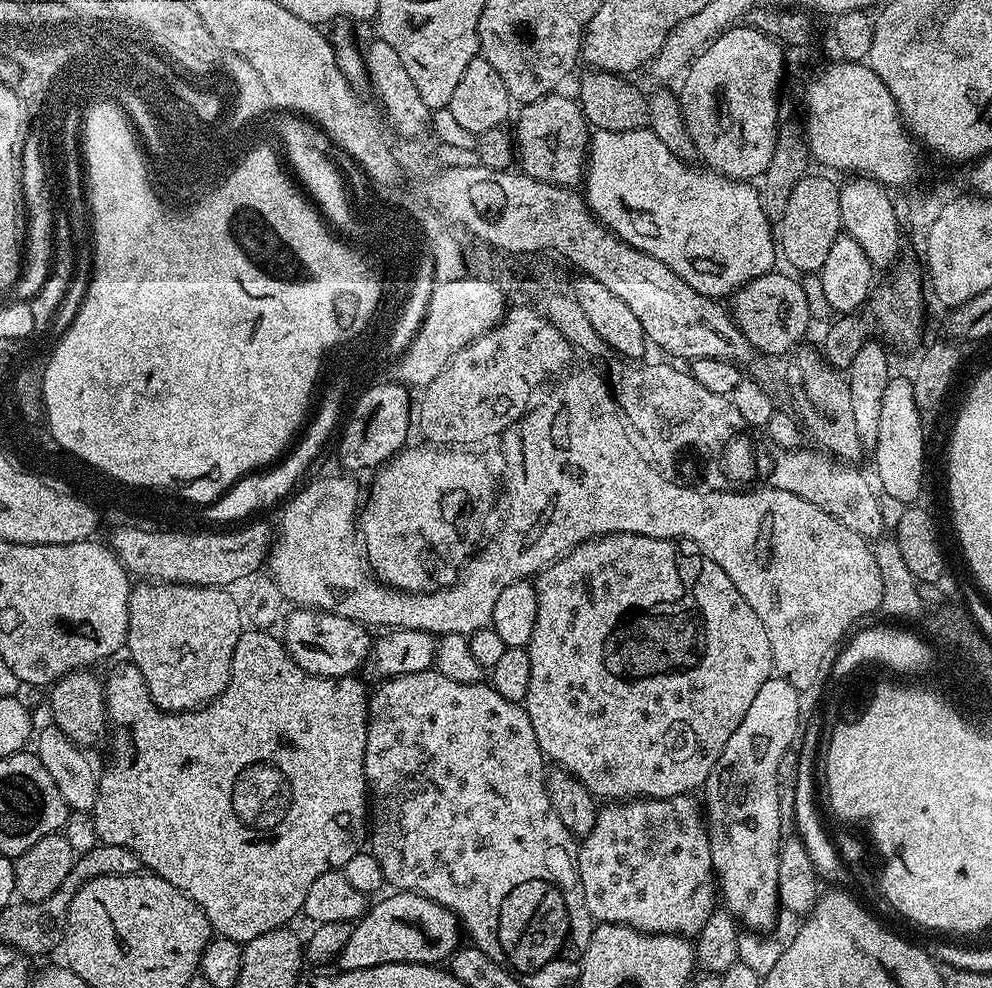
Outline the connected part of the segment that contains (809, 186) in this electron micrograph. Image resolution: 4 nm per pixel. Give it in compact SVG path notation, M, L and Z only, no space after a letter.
M831 175L828 176L803 176L798 186L794 186L790 202L786 202L786 214L782 214L778 221L778 248L783 263L785 260L789 269L797 268L792 270L800 274L819 273L829 255L830 246L842 234L840 184L832 181Z

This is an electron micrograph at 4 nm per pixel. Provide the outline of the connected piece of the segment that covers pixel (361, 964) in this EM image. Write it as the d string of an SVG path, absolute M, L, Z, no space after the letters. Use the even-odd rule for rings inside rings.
M417 892L391 893L385 900L371 905L355 921L355 928L338 957L339 971L366 970L383 964L430 964L440 966L456 953L462 944L460 921L438 902ZM461 936L461 940L460 940ZM340 964L340 965L339 965Z

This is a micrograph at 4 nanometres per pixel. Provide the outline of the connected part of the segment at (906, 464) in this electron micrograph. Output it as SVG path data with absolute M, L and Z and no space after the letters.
M893 375L889 379L886 390L882 394L882 414L878 417L878 438L876 439L876 446L874 449L874 455L876 455L876 476L880 479L880 484L884 487L882 490L884 496L894 498L898 502L902 502L906 506L912 506L917 503L916 500L920 496L920 491L924 488L924 420L922 417L922 409L918 406L918 402L914 402L914 386L912 385L911 379L907 375L896 376Z

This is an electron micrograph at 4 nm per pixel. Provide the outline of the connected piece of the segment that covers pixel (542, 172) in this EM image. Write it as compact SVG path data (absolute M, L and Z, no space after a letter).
M562 92L548 93L532 103L523 104L519 109L514 129L515 159L519 171L538 182L576 186L581 183L588 162L588 145L590 143L590 126L580 109L579 103L572 97L566 98Z

